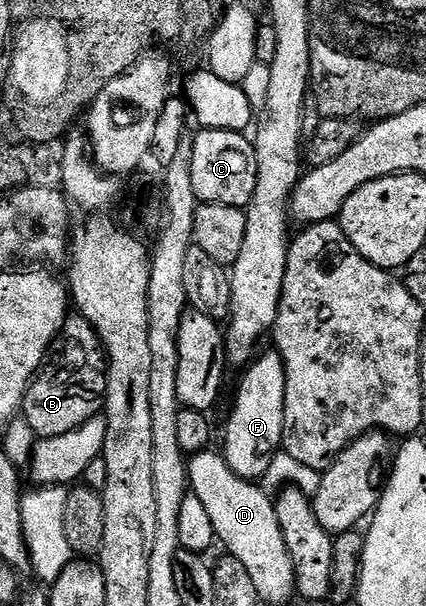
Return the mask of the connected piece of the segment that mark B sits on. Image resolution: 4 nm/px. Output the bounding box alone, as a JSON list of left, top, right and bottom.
[23,312,107,439]

